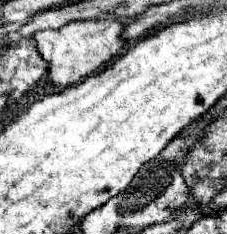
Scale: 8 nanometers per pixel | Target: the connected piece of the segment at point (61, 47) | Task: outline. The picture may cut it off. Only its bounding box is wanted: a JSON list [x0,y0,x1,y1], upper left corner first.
[33,20,125,88]

